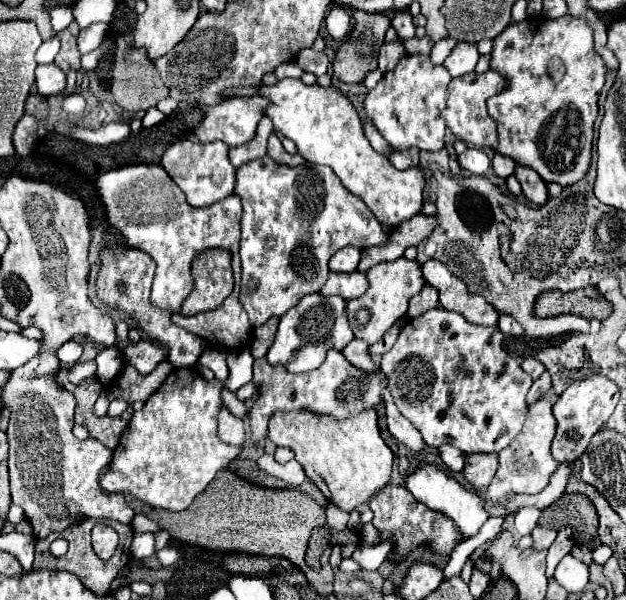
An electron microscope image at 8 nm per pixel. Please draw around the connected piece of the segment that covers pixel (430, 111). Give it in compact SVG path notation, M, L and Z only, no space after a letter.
M405 54L395 70L385 72L379 84L367 92L363 106L367 120L379 130L379 134L391 144L393 150L403 152L409 148L419 150L441 150L445 136L445 94L451 82L449 72L443 64L433 64L429 56Z

